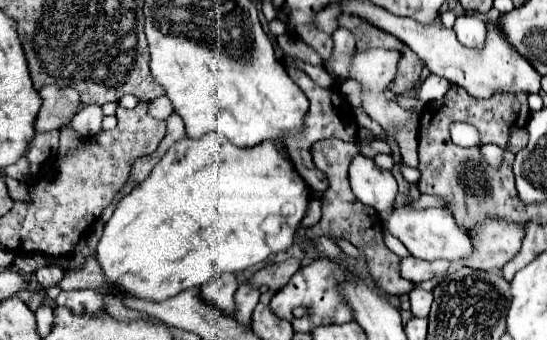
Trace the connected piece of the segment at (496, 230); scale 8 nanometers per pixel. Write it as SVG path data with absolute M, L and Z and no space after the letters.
M486 221L474 237L474 253L464 259L464 265L482 271L502 269L520 251L524 235L526 227L520 223Z

